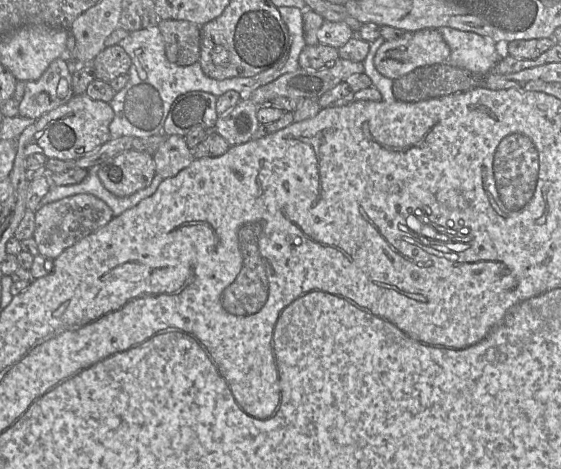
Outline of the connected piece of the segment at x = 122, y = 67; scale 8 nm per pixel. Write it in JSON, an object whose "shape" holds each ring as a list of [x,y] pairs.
{"shape":[[[120,45],[104,47],[94,58],[96,79],[110,83],[120,75],[128,74],[131,59]]]}

